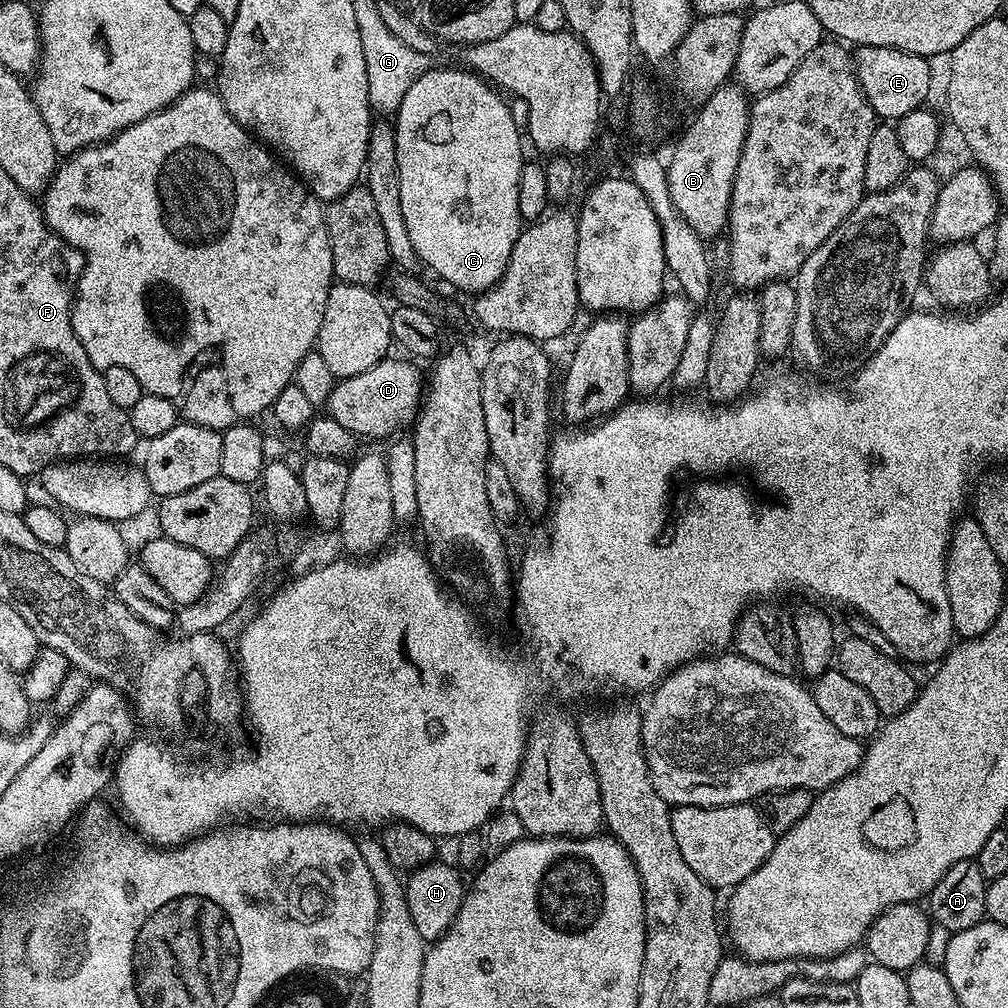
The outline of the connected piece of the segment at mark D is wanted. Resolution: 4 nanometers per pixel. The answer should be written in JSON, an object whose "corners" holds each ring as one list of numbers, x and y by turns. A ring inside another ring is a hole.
{"corners":[[392,359,379,360,362,374,346,376,335,381,326,405,327,415,356,438,369,436,372,440,387,441,403,433,407,429,404,427,407,424,409,427,415,421,422,407,422,393,426,388,422,372,420,376,411,359]]}

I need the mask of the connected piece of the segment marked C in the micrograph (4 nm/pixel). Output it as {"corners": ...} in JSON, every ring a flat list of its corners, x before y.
{"corners":[[433,67,406,90,402,106,394,113,398,178,406,234,410,234,420,264,437,272,446,283,479,294,502,278,520,237,518,178,526,156,520,149,521,125,516,125,505,97,488,80,460,68]]}

